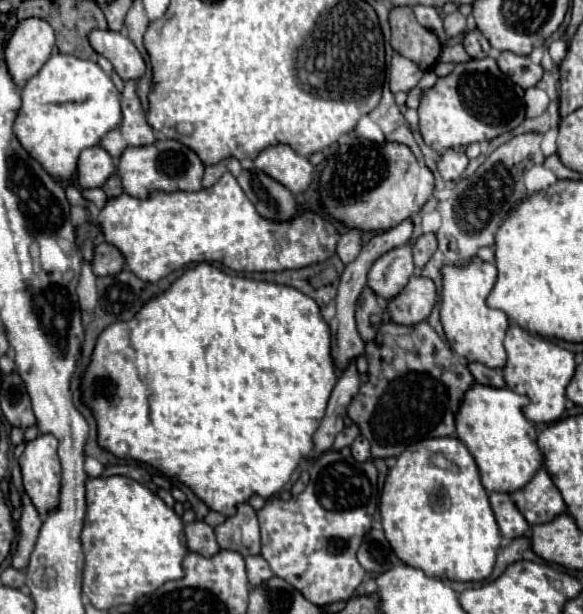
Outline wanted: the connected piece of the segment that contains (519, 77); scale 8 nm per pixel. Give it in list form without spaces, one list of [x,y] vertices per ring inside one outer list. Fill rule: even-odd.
[[[501,52],[497,58],[497,66],[521,88],[535,86],[543,76],[543,68],[539,64],[533,64],[529,56],[521,56],[513,52]]]

